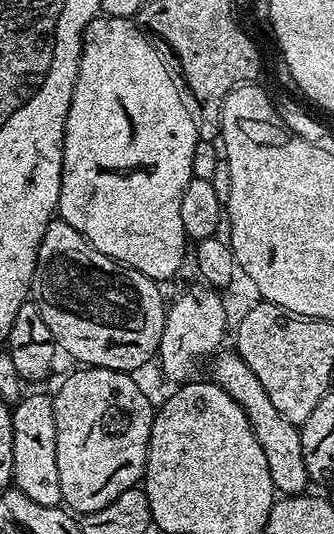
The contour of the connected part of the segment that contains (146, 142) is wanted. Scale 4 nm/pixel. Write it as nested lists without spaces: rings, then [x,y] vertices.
[[[96,16],[84,30],[79,71],[63,133],[63,171],[61,172],[61,192],[57,214],[62,222],[69,224],[69,228],[77,228],[77,232],[81,232],[81,236],[85,236],[85,240],[89,240],[89,244],[97,248],[97,252],[105,252],[105,256],[149,276],[154,282],[163,284],[166,283],[166,278],[173,277],[182,268],[183,257],[187,254],[189,239],[185,232],[185,224],[181,224],[181,196],[185,196],[185,188],[191,183],[193,148],[201,139],[195,131],[191,114],[187,111],[184,95],[173,74],[167,71],[167,66],[163,63],[162,56],[155,51],[154,45],[156,46],[156,43],[130,18]]]

